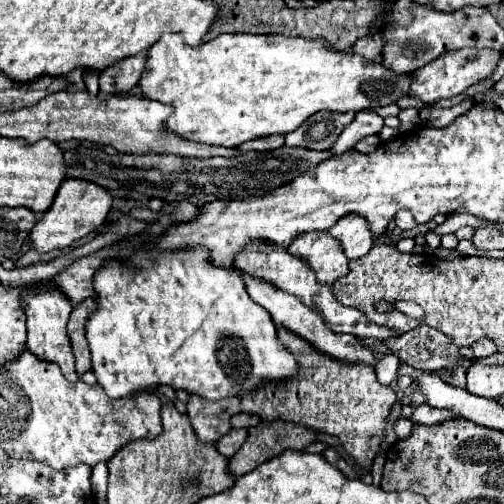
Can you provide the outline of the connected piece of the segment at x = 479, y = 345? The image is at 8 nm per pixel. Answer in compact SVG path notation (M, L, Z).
M488 338L474 342L470 348L472 348L472 354L474 354L476 358L490 356L490 354L494 354L494 352L496 352L496 346L494 346L494 344L492 344L492 340L488 340Z

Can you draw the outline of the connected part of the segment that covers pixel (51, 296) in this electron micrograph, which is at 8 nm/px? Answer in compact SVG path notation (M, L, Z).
M28 288L24 290L24 304L26 304L26 318L28 318L28 342L26 348L36 358L44 362L54 362L62 368L62 374L70 382L78 382L80 376L74 370L74 354L70 348L70 338L66 334L66 322L72 312L72 304L64 300L64 294L60 290L46 290L46 288Z

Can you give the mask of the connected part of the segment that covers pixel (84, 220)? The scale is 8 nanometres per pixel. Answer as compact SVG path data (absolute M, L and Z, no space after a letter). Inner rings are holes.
M67 178L60 186L56 200L48 212L44 212L42 220L36 222L36 226L30 230L30 244L36 252L54 252L70 246L72 242L84 238L86 234L94 232L104 224L106 214L110 212L112 196L104 188L96 188L96 184L86 180Z

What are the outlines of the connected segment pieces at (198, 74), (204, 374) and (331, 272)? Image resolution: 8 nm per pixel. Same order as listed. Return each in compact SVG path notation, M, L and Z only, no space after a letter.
M164 34L146 52L146 70L138 82L144 98L158 100L174 108L168 116L164 130L178 134L184 140L236 148L248 140L290 134L314 112L360 112L374 106L388 106L396 98L408 94L408 74L396 76L382 64L364 64L360 56L352 52L328 50L320 40L288 38L280 34L220 34L210 42L188 48L182 36Z
M192 248L192 250L174 250L174 252L158 252L158 250L146 250L138 252L132 260L118 260L118 262L108 262L96 276L94 276L94 290L98 294L98 310L90 316L86 324L86 338L90 342L90 352L92 352L92 372L98 380L98 384L104 388L104 392L110 398L128 398L132 394L144 392L144 390L154 390L158 386L170 386L174 390L186 390L188 394L198 394L206 400L222 400L230 396L244 396L254 392L262 384L284 384L286 380L296 376L298 364L294 356L280 344L276 326L272 324L268 312L256 304L244 286L244 280L240 272L236 270L226 270L226 268L216 268L212 262L208 262L208 252L204 248Z
M306 232L304 236L296 236L288 252L310 264L318 284L334 284L348 274L348 260L344 252L340 252L340 244L336 244L328 232Z

